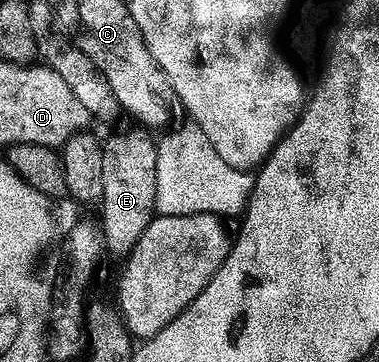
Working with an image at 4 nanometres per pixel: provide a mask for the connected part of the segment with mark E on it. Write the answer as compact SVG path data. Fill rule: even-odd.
M146 129L128 131L124 135L114 135L110 140L102 143L102 156L104 157L104 177L102 178L102 219L100 218L100 234L104 240L104 247L119 257L130 254L136 241L140 241L140 233L148 229L151 219L155 218L154 198L156 197L156 157L158 156L157 142L152 138L151 132Z

